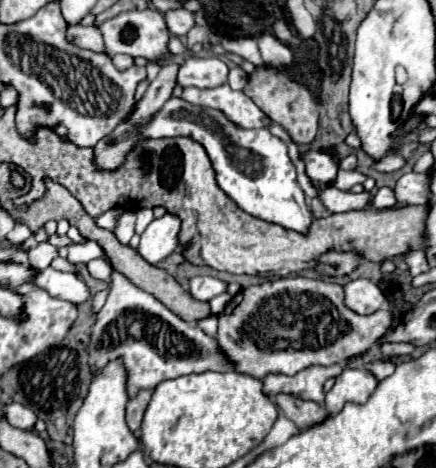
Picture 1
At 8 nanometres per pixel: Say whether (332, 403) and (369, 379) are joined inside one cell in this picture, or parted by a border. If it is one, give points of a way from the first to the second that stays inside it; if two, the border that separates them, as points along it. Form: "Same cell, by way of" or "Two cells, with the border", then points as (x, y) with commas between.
Same cell, by way of (351, 388)

